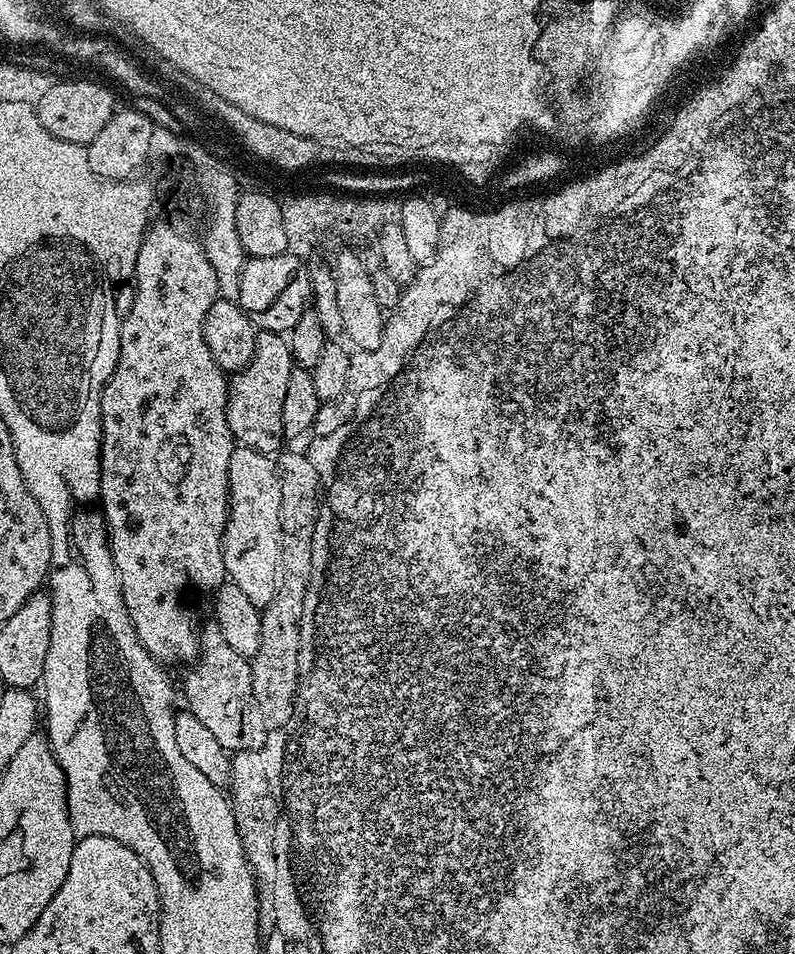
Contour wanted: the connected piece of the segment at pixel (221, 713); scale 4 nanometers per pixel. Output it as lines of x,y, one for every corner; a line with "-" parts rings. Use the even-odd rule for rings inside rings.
216,642
208,664
200,664
193,672
188,672
184,676
184,696
188,699
187,711
194,718
198,718
198,722
202,722
202,726
210,730
210,734
214,734
216,741
225,750
235,749
235,744
240,740
240,719
244,716
243,710
240,709
240,675
243,672
245,675
245,657
230,650
230,646
223,642

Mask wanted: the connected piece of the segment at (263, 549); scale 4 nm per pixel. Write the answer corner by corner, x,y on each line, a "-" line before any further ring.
233,447
228,455
228,516
218,545
227,579
257,606
273,603
278,587
280,490
278,472
265,453

